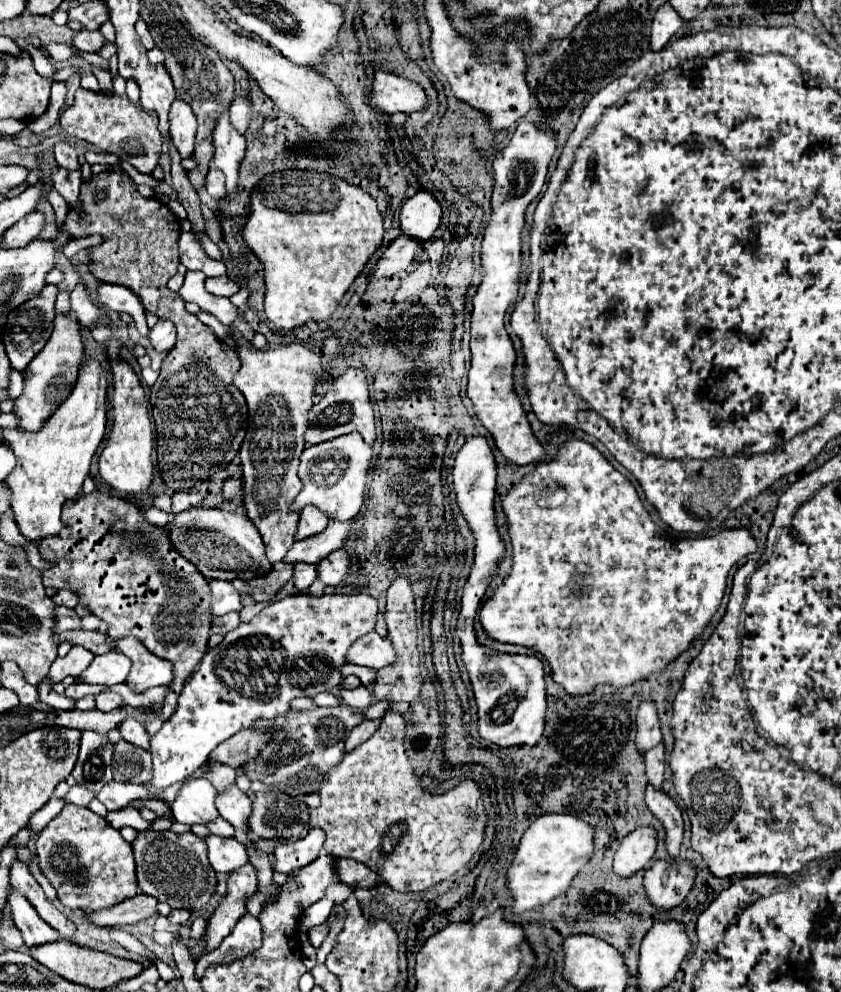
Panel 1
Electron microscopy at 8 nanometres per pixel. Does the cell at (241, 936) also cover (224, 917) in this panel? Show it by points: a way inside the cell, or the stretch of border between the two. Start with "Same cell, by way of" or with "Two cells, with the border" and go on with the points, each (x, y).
Two cells, with the border (206, 953), (215, 950), (231, 934), (236, 923), (248, 913)

